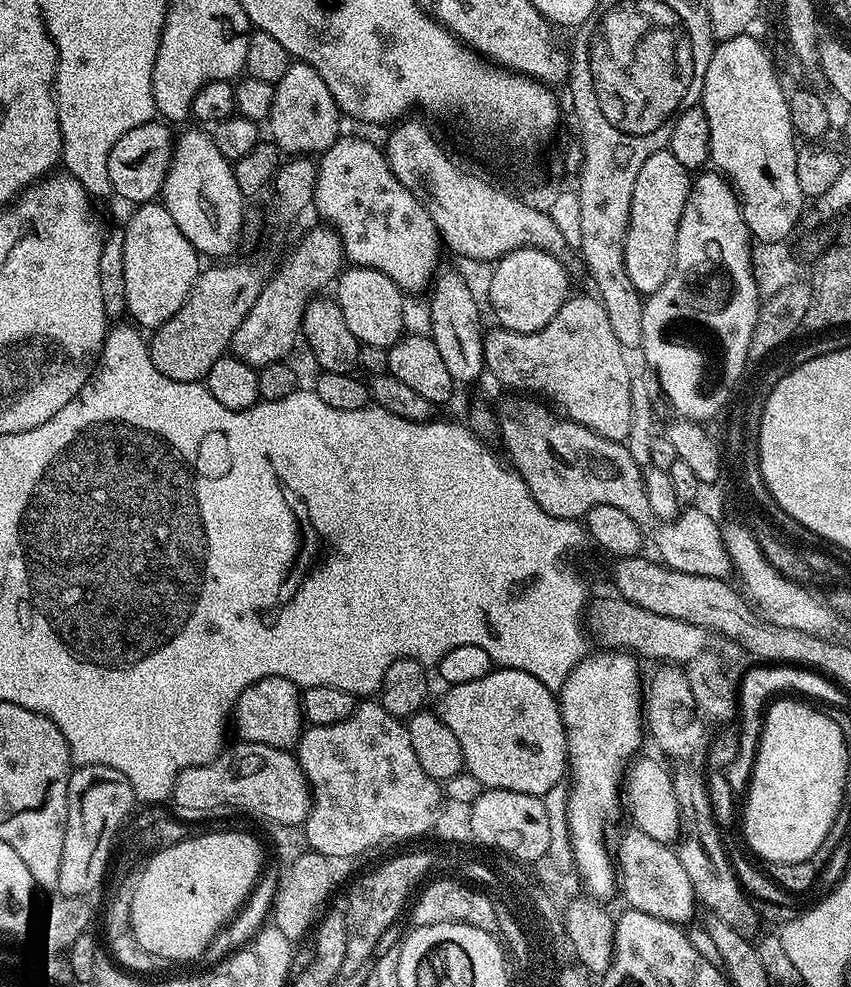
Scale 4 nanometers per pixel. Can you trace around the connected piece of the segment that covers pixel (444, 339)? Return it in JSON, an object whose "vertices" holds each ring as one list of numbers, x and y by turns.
{"vertices":[[453,270,442,276,435,281,431,289,432,305,428,308,428,320,432,323,430,335,434,346,438,346,438,354,441,355,450,378,457,385,472,384,486,372,484,366,486,328,485,325,480,325,482,314,475,305,474,296,461,273]]}

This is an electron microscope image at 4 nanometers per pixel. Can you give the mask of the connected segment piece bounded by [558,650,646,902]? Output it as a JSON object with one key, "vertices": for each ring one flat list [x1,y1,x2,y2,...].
{"vertices":[[600,650,600,652,595,656,595,654,589,654,580,661,578,666,574,666,574,670,566,678,566,682,561,686,558,693,558,699,560,702,560,713,562,714,562,722,564,723,564,733,568,739,568,759,570,761,570,787,569,787,569,804,568,804,568,822,574,822,574,842,576,838,590,838,590,858,594,860,592,866,592,888,596,890,595,899,600,902,607,901,607,896,616,896,618,892,618,869,614,863,613,853,604,845,604,827,607,826,608,820,615,818,619,812,622,812,622,785,624,782,624,777,626,775,626,762,631,761,633,757,641,751,640,743,643,742,644,736,646,740,646,720,642,715,642,700,640,704,640,668,636,663,638,663,637,657,635,655,629,654,624,650]]}

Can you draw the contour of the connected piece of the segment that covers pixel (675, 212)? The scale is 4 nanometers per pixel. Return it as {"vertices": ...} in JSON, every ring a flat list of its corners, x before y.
{"vertices":[[667,150,650,154,642,170,638,170,624,243,624,261,630,282,634,282,642,294,657,292,672,273,678,226,682,210,686,210,688,195,692,192,692,182,689,169,684,168,682,162,678,162,678,158,674,158,674,154]]}

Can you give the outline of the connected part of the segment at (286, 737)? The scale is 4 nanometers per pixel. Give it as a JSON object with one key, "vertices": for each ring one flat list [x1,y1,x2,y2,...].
{"vertices":[[281,676,262,678,254,682,238,698,234,709,234,732,241,741,250,744,265,744,285,750,295,749,300,733,306,727,304,711,300,705,301,689]]}

